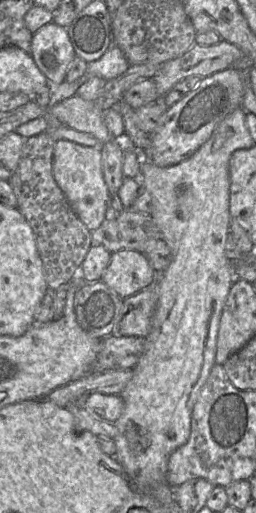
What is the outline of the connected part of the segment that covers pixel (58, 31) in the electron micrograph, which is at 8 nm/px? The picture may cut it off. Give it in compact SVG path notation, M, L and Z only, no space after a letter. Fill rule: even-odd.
M53 21L42 26L33 34L31 44L31 56L42 74L55 84L65 81L67 70L76 56L67 28Z

